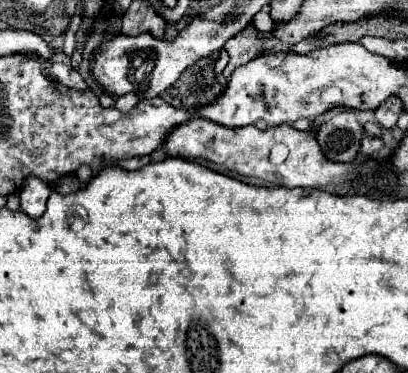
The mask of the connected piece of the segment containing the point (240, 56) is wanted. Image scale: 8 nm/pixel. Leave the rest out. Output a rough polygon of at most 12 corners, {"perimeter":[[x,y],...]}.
{"perimeter":[[255,26],[227,42],[229,64],[223,76],[259,56],[261,38]]}

